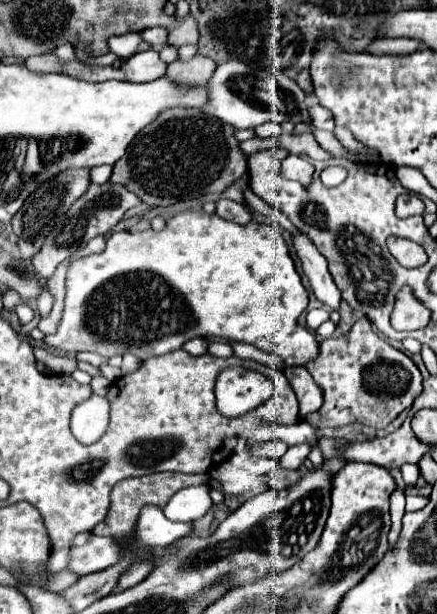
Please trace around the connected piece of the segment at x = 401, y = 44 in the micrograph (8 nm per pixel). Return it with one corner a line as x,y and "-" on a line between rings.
383,38
379,42
373,42
365,52
369,54
393,54
393,56
407,56
421,50
421,42
413,38

